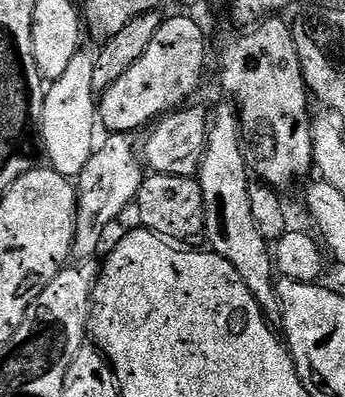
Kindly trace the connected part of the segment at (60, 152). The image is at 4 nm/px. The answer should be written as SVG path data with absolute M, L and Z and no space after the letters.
M78 52L69 61L69 68L61 77L46 87L43 95L43 111L39 117L39 131L43 134L42 153L48 158L50 169L61 176L75 180L89 164L97 149L97 92L93 88L95 54Z

